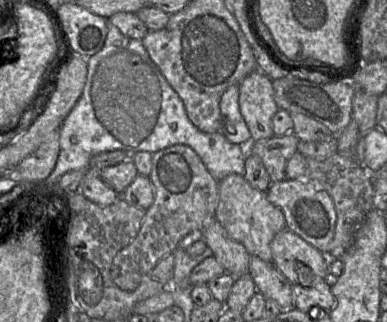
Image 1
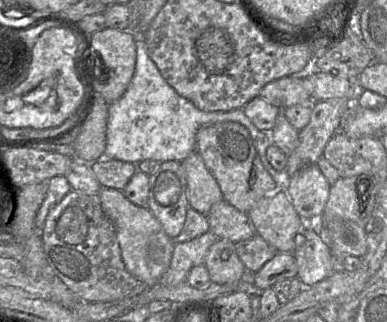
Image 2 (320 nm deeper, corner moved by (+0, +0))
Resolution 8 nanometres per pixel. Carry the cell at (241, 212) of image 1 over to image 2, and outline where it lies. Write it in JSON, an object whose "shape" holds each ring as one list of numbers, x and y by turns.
{"shape":[[236,122,203,125,196,133,196,150,216,179,223,199,247,213,260,199,277,191,277,185,263,166,248,130]]}

